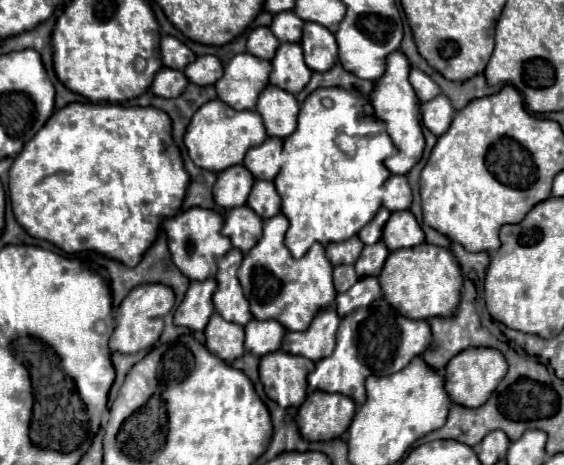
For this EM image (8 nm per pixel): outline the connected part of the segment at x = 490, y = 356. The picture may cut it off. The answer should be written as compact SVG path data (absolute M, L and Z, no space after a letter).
M465 348L457 356L451 358L451 362L445 368L445 388L451 394L451 400L461 406L477 408L487 402L491 392L497 388L501 378L507 372L507 360L497 348Z

